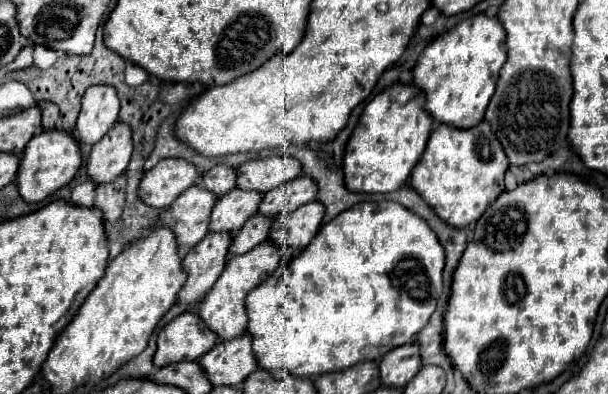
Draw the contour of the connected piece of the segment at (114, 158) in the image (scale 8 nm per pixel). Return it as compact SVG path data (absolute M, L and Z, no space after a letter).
M117 122L107 136L103 136L91 150L87 162L87 176L97 184L109 184L125 172L133 150L133 140L127 124Z

